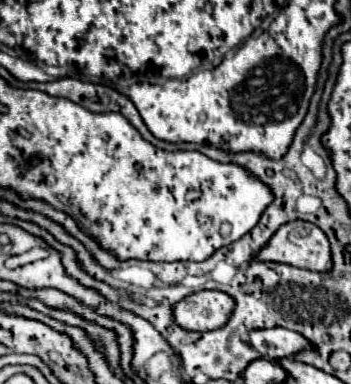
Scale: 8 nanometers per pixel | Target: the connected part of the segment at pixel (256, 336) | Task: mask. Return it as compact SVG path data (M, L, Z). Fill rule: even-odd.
M283 327L249 331L249 343L261 355L269 355L271 359L293 357L297 351L309 347L309 343L307 343L307 339L303 339L303 335L283 329Z

